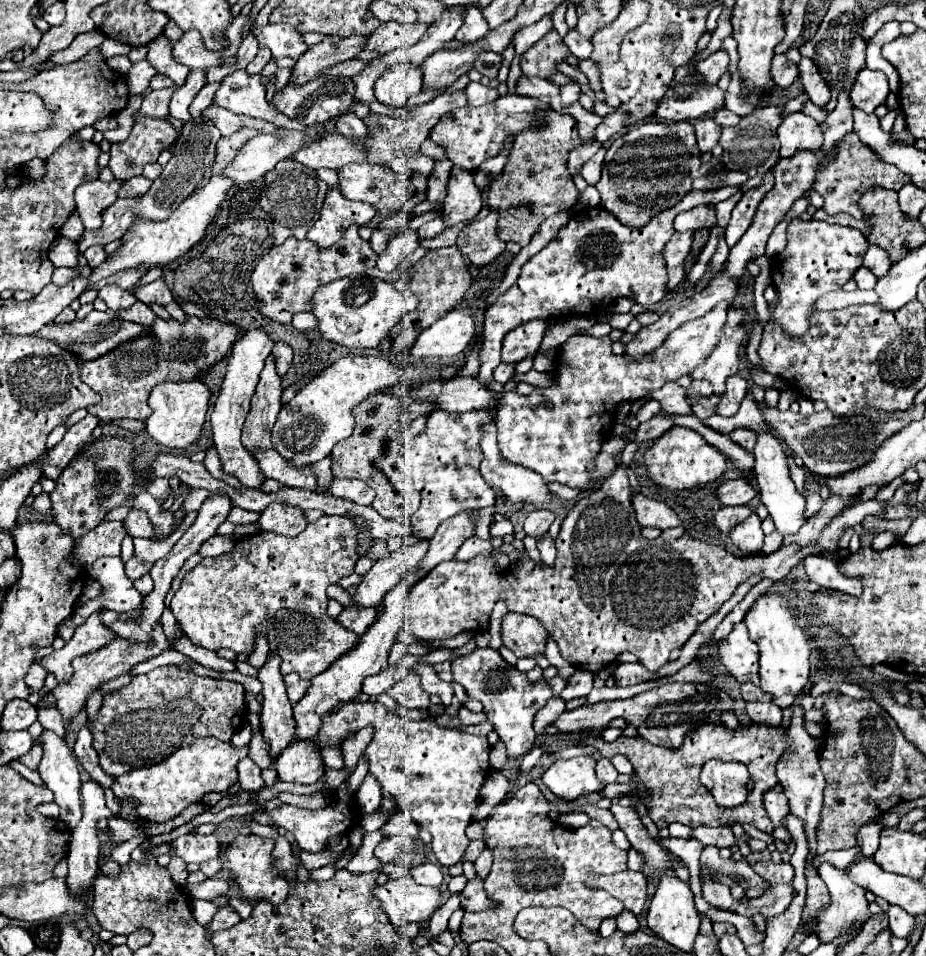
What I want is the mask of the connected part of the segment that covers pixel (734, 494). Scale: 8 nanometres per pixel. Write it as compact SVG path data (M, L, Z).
M737 478L737 480L725 480L717 490L717 500L725 506L741 506L751 502L757 496L757 488L753 488L747 480Z

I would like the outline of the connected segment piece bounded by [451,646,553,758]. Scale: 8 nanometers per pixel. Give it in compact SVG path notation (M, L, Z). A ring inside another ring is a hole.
M489 646L477 648L467 656L455 658L451 662L453 680L465 688L467 696L471 696L483 704L483 710L485 710L489 722L495 726L495 732L507 746L509 758L521 758L533 748L535 738L537 738L537 734L533 730L535 712L547 704L547 700L553 696L553 692L547 686L545 678L541 678L537 684L529 684L525 672L519 672L513 666L509 666L505 672L489 670L489 666L487 666L489 662L505 662L505 660L501 658L501 654L497 650L491 650ZM465 658L467 658L467 664L465 664Z

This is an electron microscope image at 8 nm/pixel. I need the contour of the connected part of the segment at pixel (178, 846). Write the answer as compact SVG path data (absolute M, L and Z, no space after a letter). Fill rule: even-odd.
M185 834L173 840L171 856L179 856L185 862L207 862L221 854L221 842L217 836L201 836L201 834Z

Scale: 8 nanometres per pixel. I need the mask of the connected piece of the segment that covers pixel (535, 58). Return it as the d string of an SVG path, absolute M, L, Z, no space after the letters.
M553 28L549 34L545 34L533 48L529 48L521 56L521 70L525 76L547 78L549 74L557 72L555 64L563 62L567 54L569 54L569 48L563 44L561 36Z

